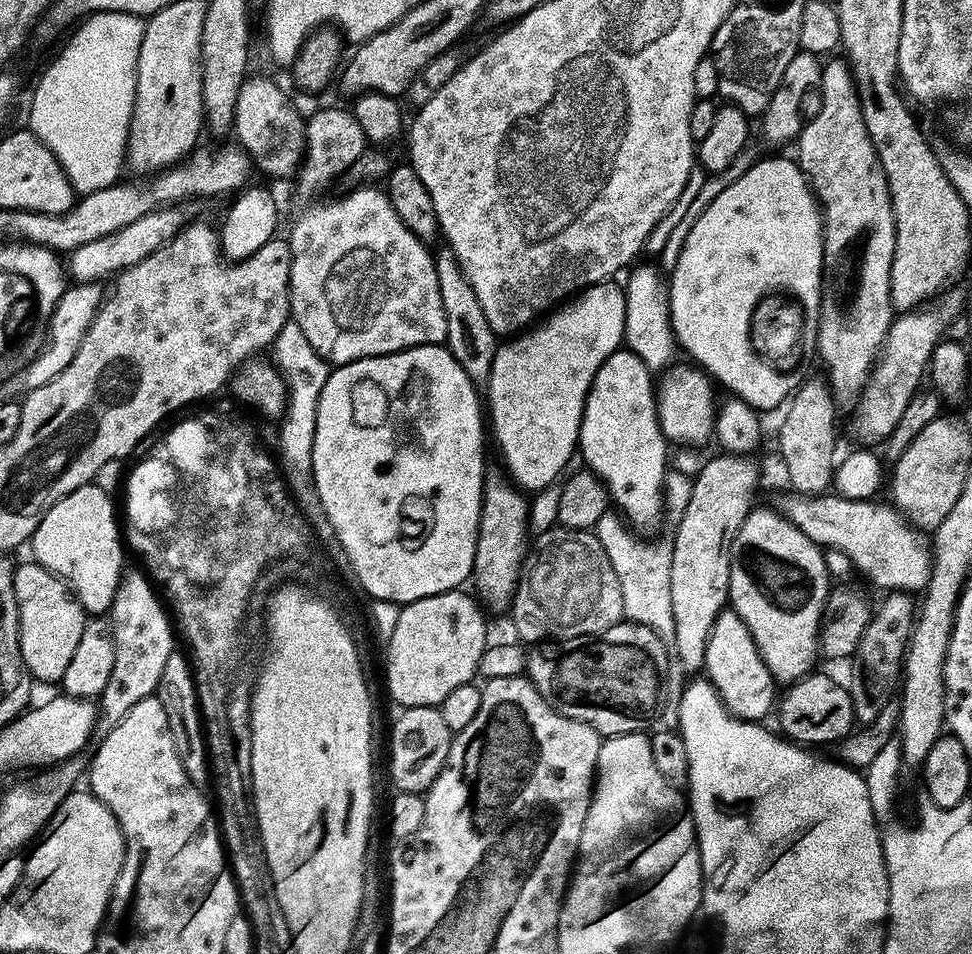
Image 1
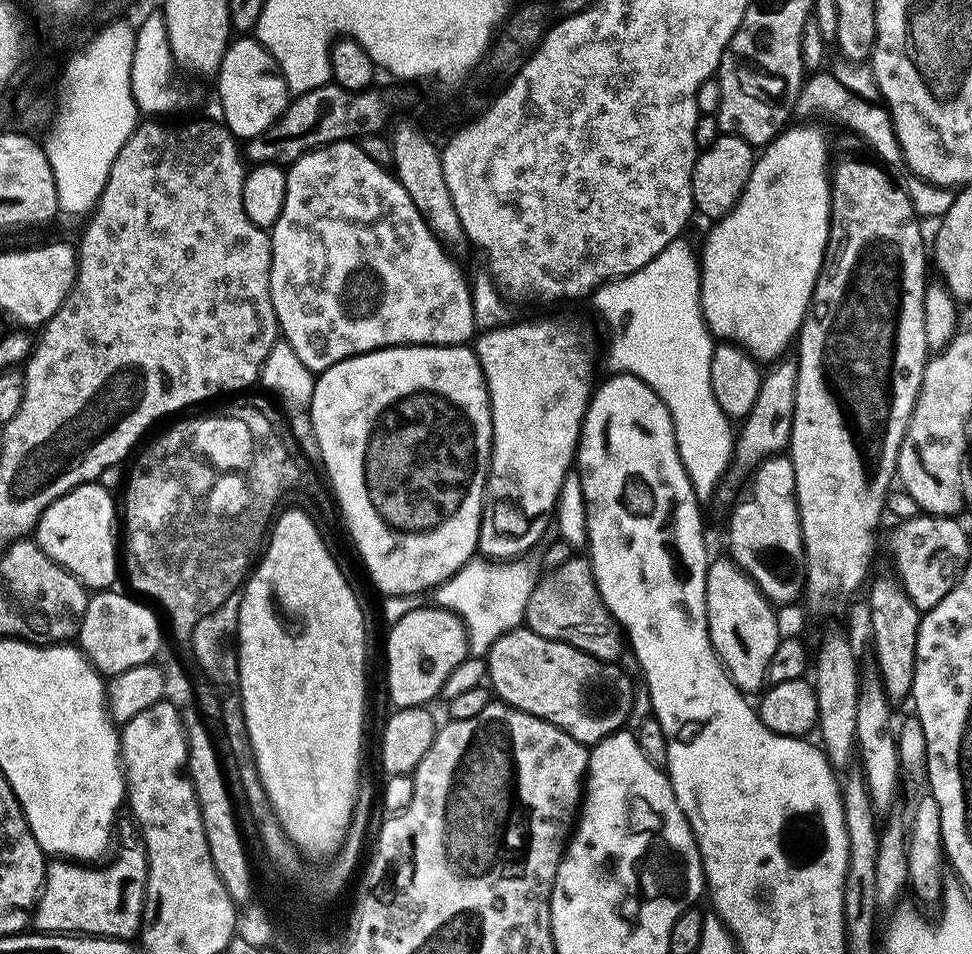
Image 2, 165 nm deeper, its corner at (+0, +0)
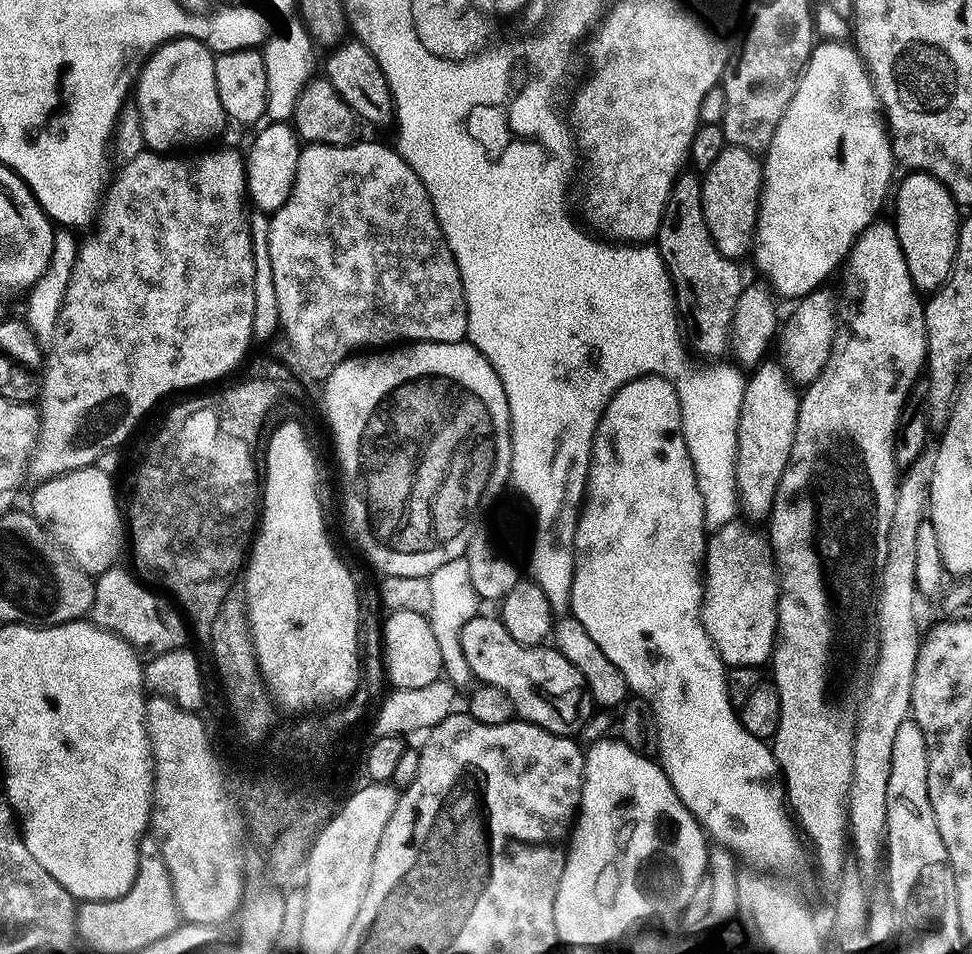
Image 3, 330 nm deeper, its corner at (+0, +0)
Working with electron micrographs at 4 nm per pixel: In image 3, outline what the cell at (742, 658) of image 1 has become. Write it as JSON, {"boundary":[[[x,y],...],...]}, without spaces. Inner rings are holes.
{"boundary":[[[740,518],[731,520],[707,537],[704,549],[704,604],[700,619],[716,653],[728,666],[767,665],[776,643],[780,581],[769,537],[756,528],[759,527]]]}

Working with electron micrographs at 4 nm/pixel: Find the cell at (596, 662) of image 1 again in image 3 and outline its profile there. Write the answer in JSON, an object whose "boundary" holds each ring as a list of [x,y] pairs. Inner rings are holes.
{"boundary":[[[472,614],[466,624],[462,626],[459,637],[462,663],[470,666],[473,677],[479,683],[498,686],[498,690],[506,693],[510,702],[514,702],[514,710],[519,719],[542,726],[559,736],[575,737],[592,717],[594,705],[590,690],[586,686],[586,680],[582,678],[582,674],[578,674],[576,667],[556,647],[545,646],[543,643],[528,647],[522,642],[515,641],[507,633],[506,626],[496,614],[492,614],[492,616]]]}

